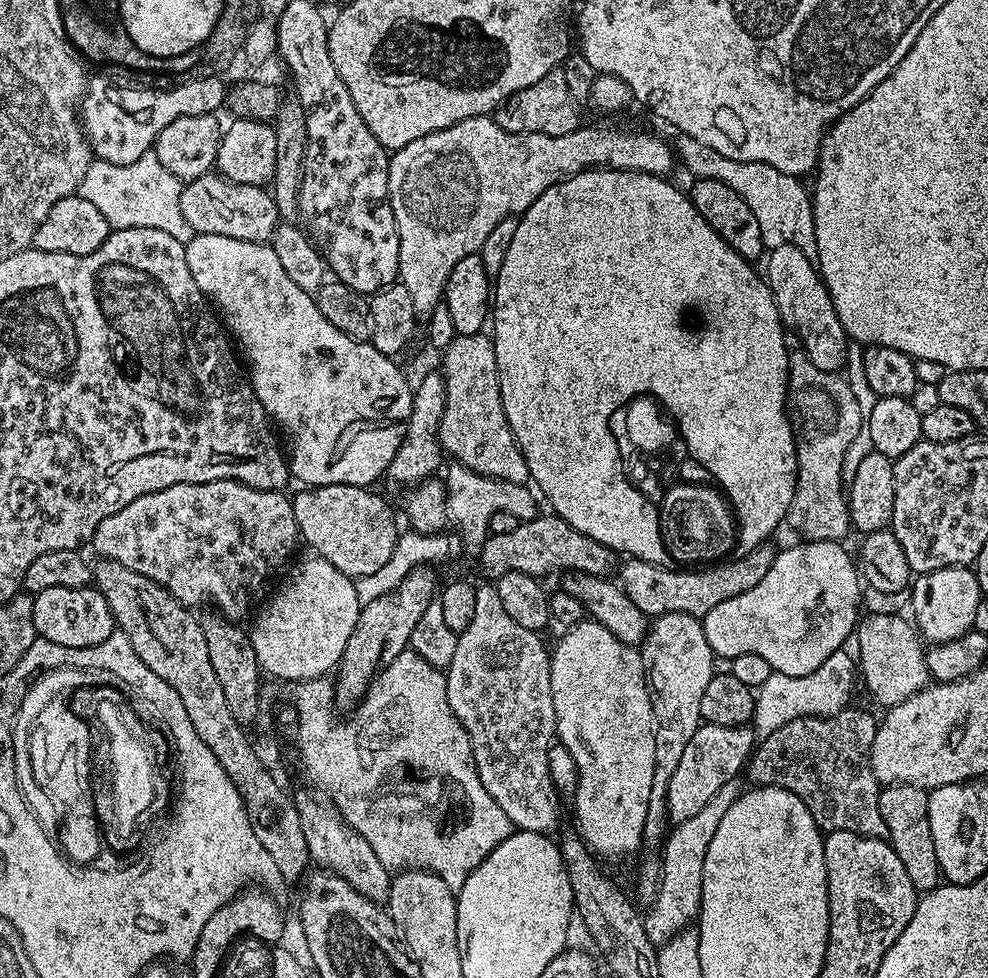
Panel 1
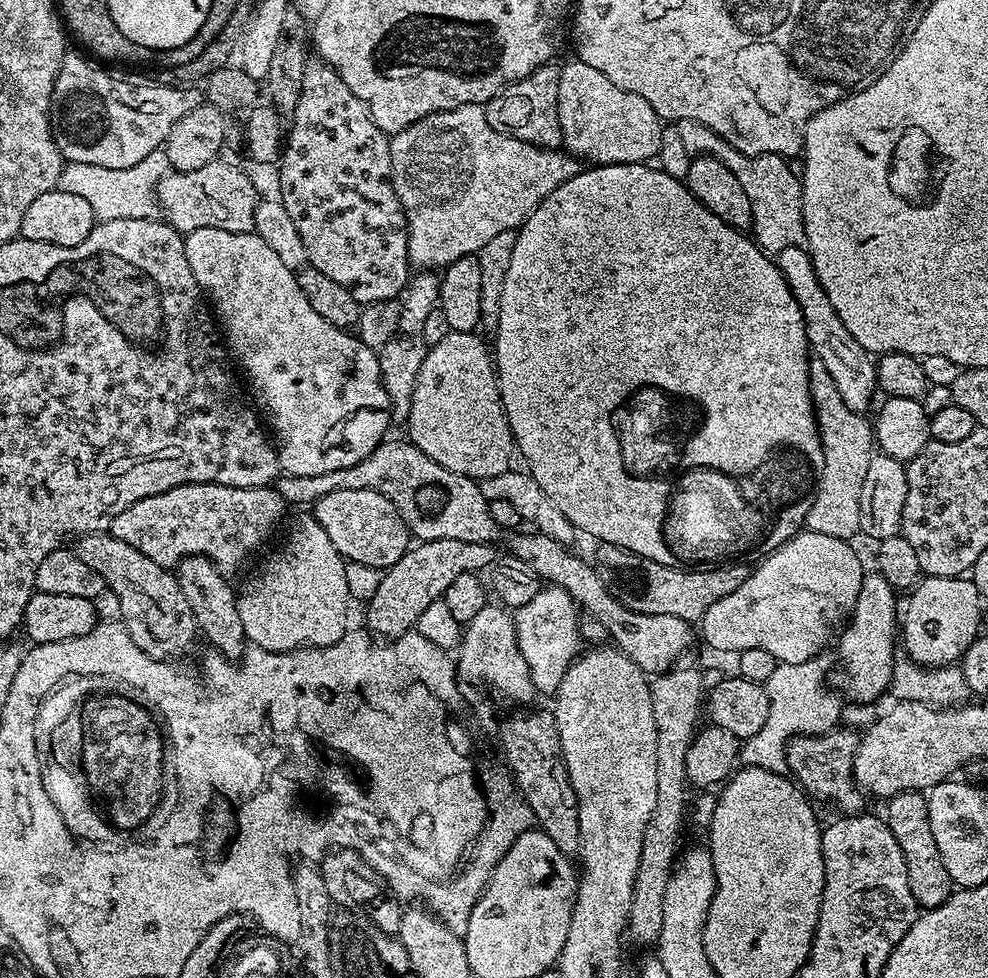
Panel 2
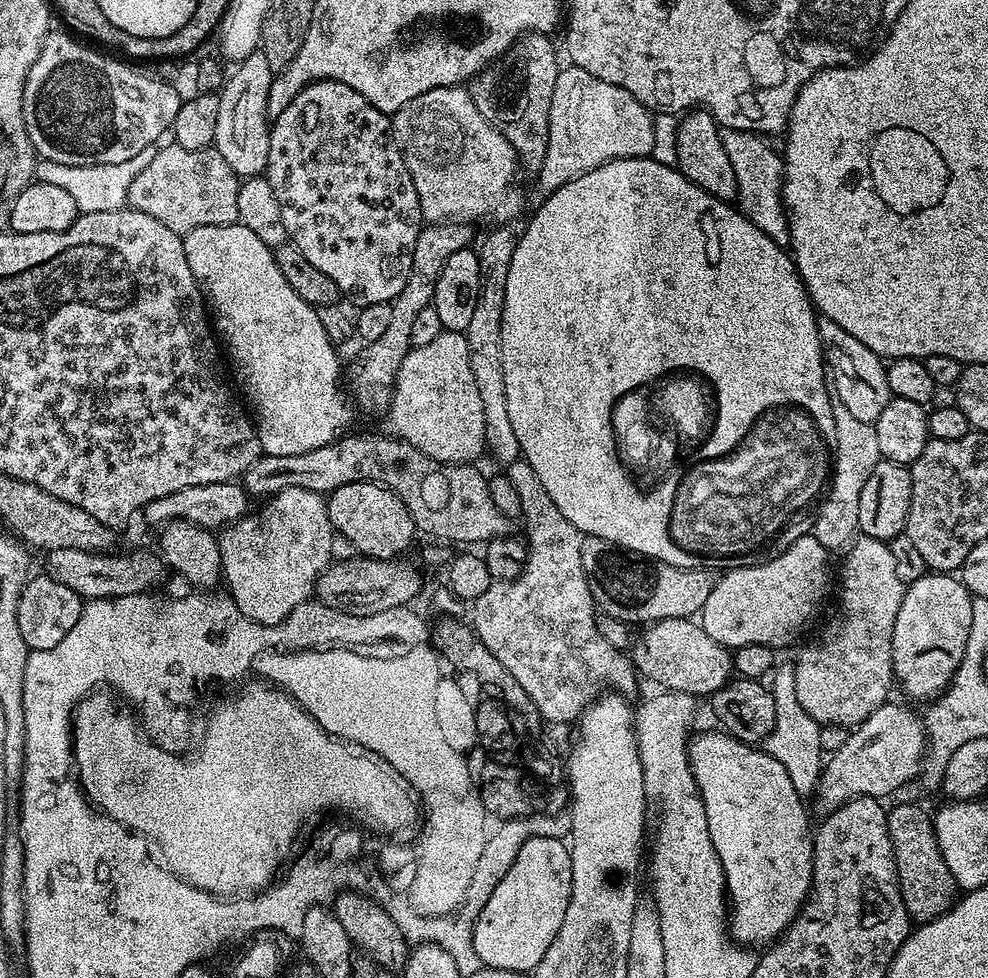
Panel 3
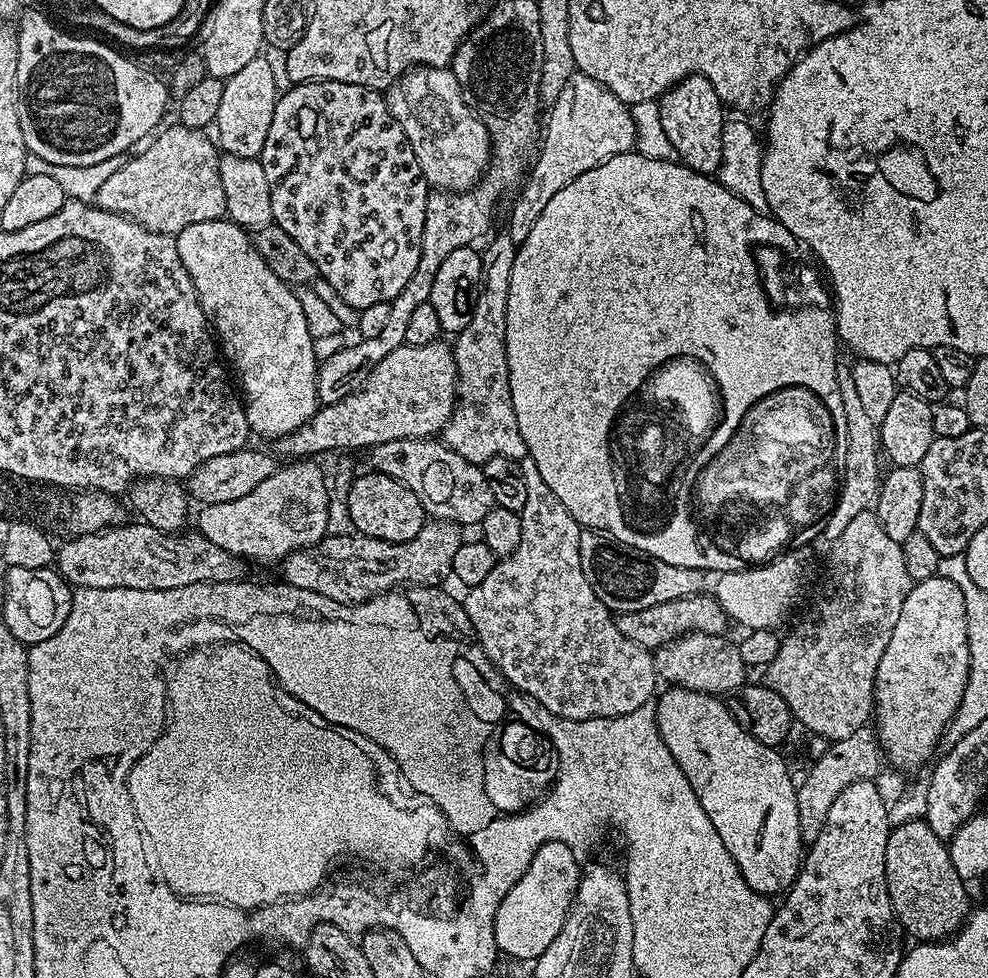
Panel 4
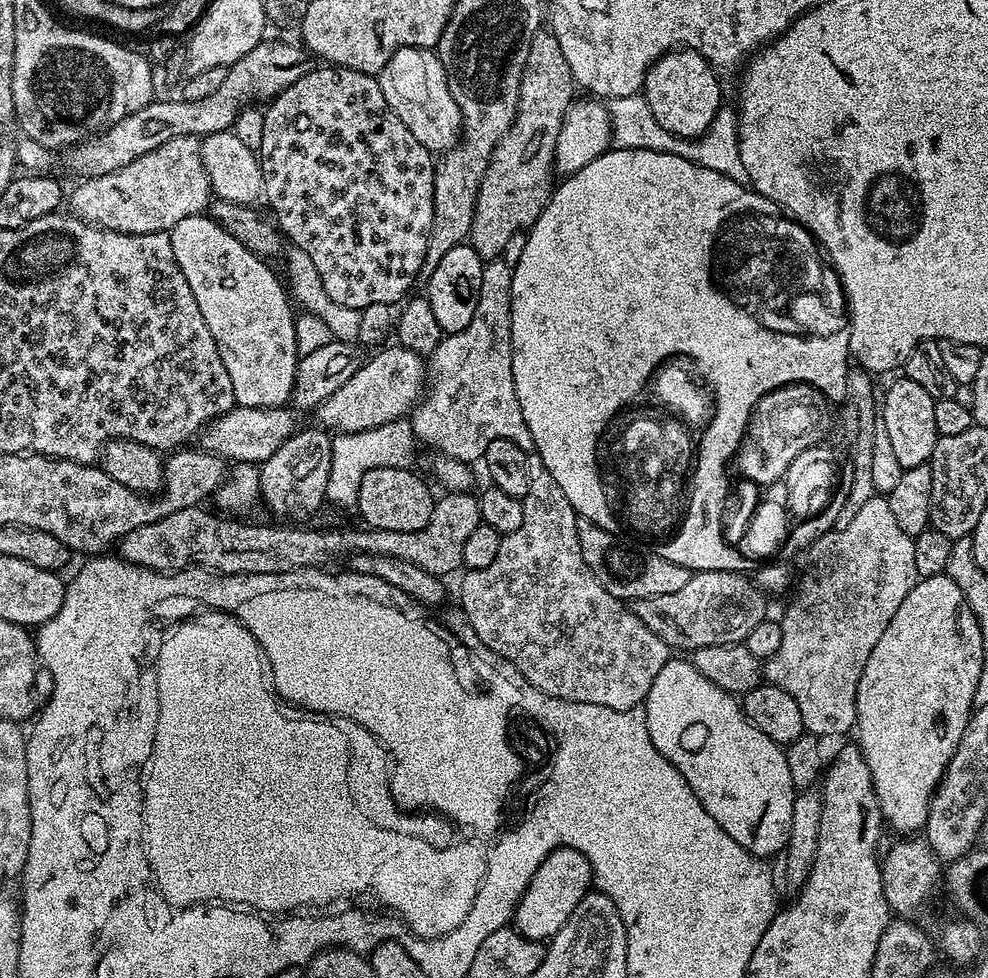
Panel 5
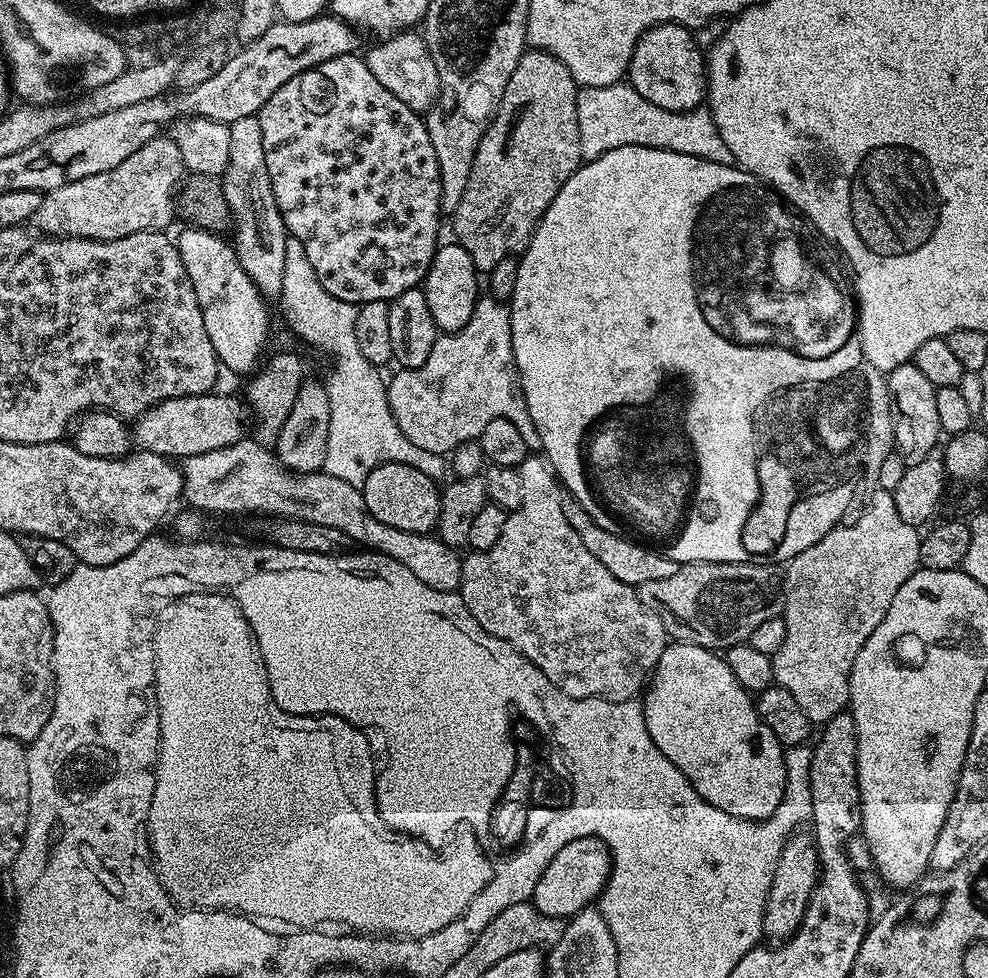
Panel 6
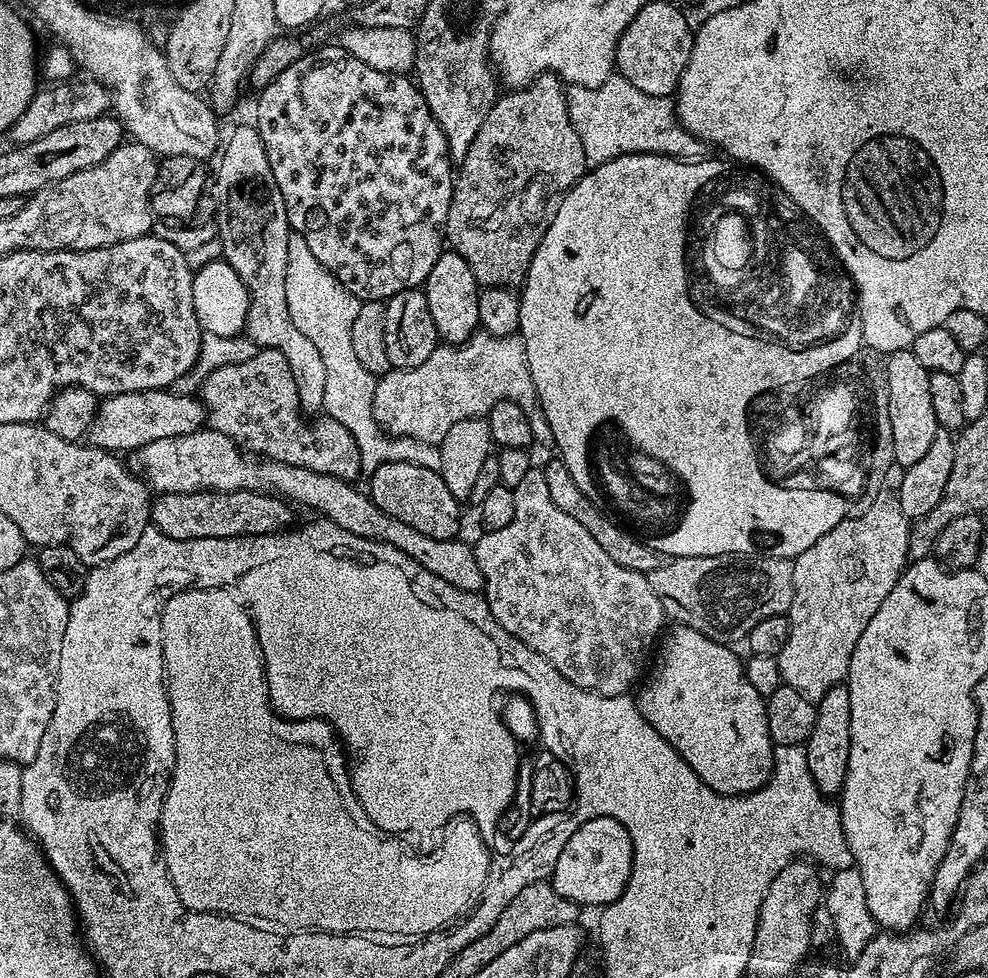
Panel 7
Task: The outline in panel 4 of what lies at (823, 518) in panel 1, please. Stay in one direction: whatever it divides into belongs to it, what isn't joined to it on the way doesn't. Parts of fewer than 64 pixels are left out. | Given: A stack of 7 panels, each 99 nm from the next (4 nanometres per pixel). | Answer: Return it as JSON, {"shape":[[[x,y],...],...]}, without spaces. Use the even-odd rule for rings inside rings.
{"shape":[[[856,393],[851,394],[847,399],[849,403],[849,431],[853,444],[846,446],[846,470],[844,471],[844,481],[838,502],[826,522],[822,536],[825,541],[831,542],[846,530],[846,526],[857,514],[869,511],[875,505],[876,495],[880,493],[880,481],[882,479],[882,449],[880,447],[880,433],[875,425],[864,422],[864,411],[860,408],[860,403]]]}

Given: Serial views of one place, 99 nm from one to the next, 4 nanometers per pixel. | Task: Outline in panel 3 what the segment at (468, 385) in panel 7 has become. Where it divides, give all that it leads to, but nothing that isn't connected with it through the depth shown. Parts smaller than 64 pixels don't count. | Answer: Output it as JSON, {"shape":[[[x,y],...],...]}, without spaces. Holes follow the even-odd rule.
{"shape":[[[496,226],[496,229],[481,242],[480,248],[478,247],[480,293],[466,333],[472,351],[474,378],[482,394],[484,415],[488,417],[486,448],[498,459],[504,460],[503,462],[521,459],[518,438],[514,438],[514,426],[510,426],[510,414],[506,410],[506,382],[502,374],[502,314],[506,298],[506,274],[510,274],[510,258],[514,258],[517,239],[517,233],[515,231],[512,233],[508,226]]]}

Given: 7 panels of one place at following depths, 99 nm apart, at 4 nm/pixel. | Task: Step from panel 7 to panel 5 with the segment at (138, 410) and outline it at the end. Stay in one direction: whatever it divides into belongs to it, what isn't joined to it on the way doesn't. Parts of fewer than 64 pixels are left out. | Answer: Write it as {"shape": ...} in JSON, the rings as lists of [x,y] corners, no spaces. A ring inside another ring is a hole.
{"shape":[[[287,407],[282,408],[231,408],[226,414],[216,417],[202,432],[203,451],[214,452],[224,457],[225,461],[236,464],[264,463],[292,437],[297,431],[298,423],[288,413]]]}

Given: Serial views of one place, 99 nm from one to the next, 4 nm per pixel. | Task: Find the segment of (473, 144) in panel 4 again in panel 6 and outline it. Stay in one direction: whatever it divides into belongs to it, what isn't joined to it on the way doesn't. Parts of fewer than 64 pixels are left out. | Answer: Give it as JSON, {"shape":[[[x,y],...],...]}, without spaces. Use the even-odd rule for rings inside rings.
{"shape":[[[416,30],[397,32],[395,36],[376,42],[376,45],[366,53],[370,66],[370,74],[394,94],[394,98],[402,98],[406,106],[418,113],[424,114],[435,105],[440,94],[440,79],[434,66],[434,58],[428,53],[428,47],[423,35]]]}

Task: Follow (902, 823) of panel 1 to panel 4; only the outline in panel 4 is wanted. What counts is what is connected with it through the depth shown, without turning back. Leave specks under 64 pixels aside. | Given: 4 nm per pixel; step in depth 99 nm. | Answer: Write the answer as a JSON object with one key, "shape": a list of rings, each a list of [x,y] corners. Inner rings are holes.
{"shape":[[[923,819],[906,822],[889,831],[886,842],[886,886],[896,920],[911,939],[913,936],[913,941],[935,942],[955,936],[970,915],[969,885],[958,874],[958,870],[954,870],[954,862],[950,862],[948,844],[940,840],[938,834],[934,834],[934,830],[930,830],[930,826]]]}

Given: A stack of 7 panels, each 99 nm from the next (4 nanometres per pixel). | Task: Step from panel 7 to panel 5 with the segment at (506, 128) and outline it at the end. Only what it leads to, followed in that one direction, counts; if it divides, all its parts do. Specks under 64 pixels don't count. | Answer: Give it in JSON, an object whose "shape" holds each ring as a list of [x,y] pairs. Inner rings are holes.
{"shape":[[[550,30],[534,34],[526,70],[522,74],[516,117],[506,134],[492,151],[490,166],[480,183],[474,206],[474,218],[468,231],[472,249],[487,262],[500,258],[506,242],[514,234],[531,228],[547,206],[554,191],[555,143],[558,142],[564,115],[574,101],[574,81],[570,62]]]}

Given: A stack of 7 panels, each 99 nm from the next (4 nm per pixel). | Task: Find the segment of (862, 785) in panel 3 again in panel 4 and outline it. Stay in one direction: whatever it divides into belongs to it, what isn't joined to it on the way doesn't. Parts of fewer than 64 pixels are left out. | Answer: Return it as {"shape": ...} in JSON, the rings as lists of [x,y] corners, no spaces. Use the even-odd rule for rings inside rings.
{"shape":[[[865,726],[854,730],[850,738],[831,741],[826,754],[815,757],[811,762],[812,769],[799,781],[796,789],[798,798],[798,824],[802,830],[805,845],[811,846],[818,834],[826,826],[826,814],[830,814],[830,806],[834,806],[834,798],[846,790],[855,780],[876,780],[882,764],[882,749],[876,733],[871,727]]]}

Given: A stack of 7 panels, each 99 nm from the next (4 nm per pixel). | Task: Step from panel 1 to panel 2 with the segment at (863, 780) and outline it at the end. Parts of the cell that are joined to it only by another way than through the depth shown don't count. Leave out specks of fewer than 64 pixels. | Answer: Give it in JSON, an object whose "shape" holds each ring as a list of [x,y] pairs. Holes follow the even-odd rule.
{"shape":[[[843,726],[817,736],[795,736],[787,743],[787,771],[813,801],[833,804],[840,814],[863,813],[866,796],[852,778],[852,762],[859,744],[860,736]]]}

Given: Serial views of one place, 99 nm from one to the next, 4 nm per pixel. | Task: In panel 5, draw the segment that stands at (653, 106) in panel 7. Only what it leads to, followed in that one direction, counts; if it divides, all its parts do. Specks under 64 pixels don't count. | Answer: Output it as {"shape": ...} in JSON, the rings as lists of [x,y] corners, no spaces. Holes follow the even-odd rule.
{"shape":[[[643,95],[614,98],[607,101],[606,107],[609,122],[612,123],[612,148],[658,150],[666,154],[678,154],[682,158],[693,160],[695,164],[701,164],[710,170],[718,170],[718,174],[726,174],[726,178],[734,178],[739,184],[749,183],[746,165],[742,162],[740,121],[735,107],[721,106],[710,127],[702,135],[690,140],[662,130],[662,126],[658,126],[658,118],[654,118],[654,114],[648,103],[645,102]]]}

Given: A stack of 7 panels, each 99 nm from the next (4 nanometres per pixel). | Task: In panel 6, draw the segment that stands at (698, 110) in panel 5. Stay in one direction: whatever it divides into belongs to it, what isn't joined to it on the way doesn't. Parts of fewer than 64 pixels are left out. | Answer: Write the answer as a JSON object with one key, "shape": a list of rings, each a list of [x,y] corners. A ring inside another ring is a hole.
{"shape":[[[671,23],[656,24],[638,38],[626,80],[638,94],[642,94],[642,98],[646,98],[646,102],[654,102],[654,106],[662,106],[662,110],[671,112],[692,112],[705,103],[708,86],[706,56],[692,36],[695,35],[683,24]]]}

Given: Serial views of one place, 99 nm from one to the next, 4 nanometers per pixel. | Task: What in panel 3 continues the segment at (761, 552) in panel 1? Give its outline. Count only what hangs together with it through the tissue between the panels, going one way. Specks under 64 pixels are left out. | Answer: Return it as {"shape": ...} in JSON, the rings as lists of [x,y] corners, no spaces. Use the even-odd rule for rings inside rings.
{"shape":[[[597,536],[583,537],[581,556],[589,592],[597,609],[629,626],[695,617],[706,606],[706,598],[710,598],[710,590],[714,590],[718,579],[711,568],[675,568],[661,560],[649,560],[628,548],[619,548]]]}

